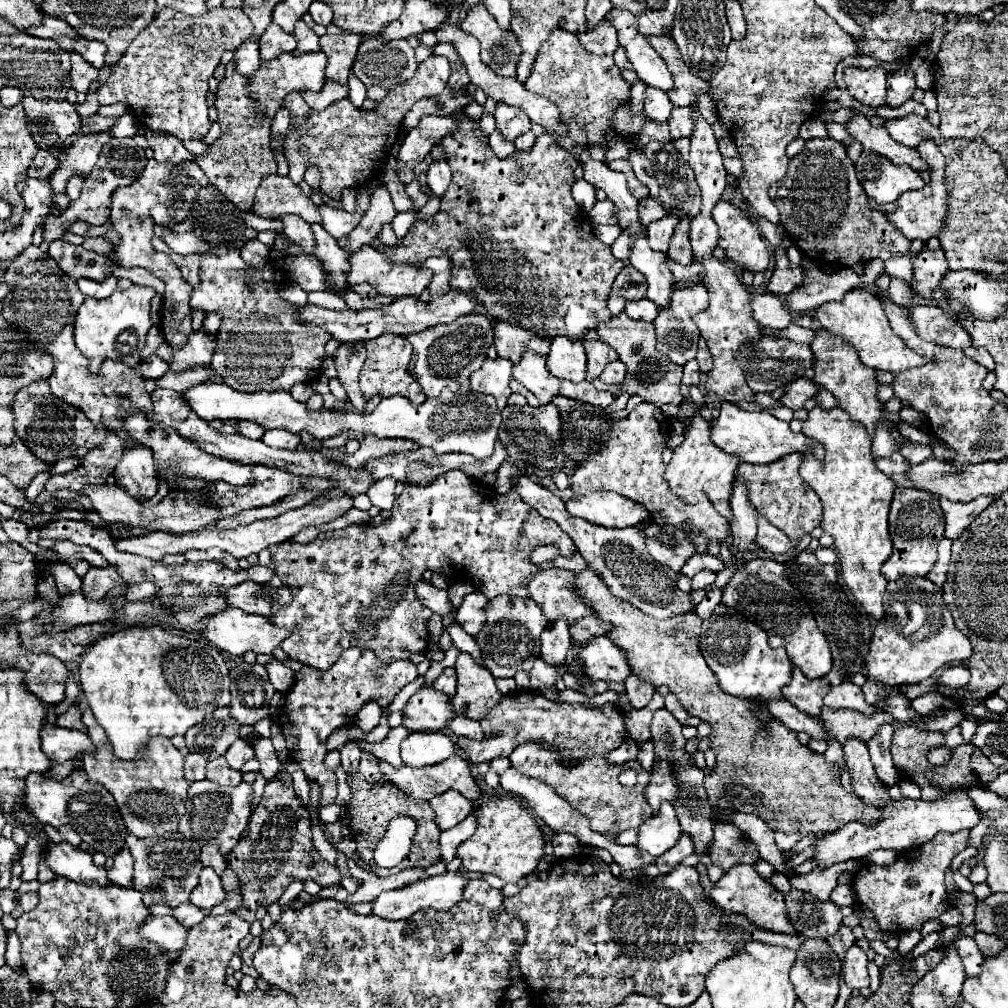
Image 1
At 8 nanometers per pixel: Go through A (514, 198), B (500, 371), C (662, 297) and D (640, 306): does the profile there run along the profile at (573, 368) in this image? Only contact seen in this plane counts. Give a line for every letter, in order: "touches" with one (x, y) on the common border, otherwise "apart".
A: touches (566, 337)
B: apart
C: apart
D: apart

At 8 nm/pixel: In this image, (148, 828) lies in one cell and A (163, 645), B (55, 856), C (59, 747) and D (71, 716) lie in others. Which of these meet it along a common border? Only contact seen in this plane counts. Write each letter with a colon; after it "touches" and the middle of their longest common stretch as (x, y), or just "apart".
A: touches (115, 753)
B: apart
C: touches (93, 748)
D: touches (82, 720)

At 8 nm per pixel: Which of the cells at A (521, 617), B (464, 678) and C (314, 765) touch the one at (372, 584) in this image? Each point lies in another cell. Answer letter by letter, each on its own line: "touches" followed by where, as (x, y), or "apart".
A: touches (510, 595)
B: apart
C: touches (359, 648)

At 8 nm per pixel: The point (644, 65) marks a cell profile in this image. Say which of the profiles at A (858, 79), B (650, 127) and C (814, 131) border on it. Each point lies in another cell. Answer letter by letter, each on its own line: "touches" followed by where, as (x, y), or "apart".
A: apart
B: apart
C: apart

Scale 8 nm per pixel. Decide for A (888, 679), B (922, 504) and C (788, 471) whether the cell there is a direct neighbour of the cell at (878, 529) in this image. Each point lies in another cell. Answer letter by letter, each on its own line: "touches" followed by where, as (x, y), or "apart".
A: touches (883, 603)
B: touches (889, 536)
C: touches (811, 488)

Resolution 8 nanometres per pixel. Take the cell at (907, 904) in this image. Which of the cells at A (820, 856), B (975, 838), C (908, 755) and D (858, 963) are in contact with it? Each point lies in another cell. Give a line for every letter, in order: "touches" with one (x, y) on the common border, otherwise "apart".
A: touches (934, 837)
B: touches (967, 838)
C: apart
D: apart

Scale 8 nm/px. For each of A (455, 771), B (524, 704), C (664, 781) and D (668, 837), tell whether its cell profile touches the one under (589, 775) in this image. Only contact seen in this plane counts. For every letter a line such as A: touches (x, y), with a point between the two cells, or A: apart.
A: apart
B: touches (557, 750)
C: touches (644, 794)
D: touches (646, 820)

